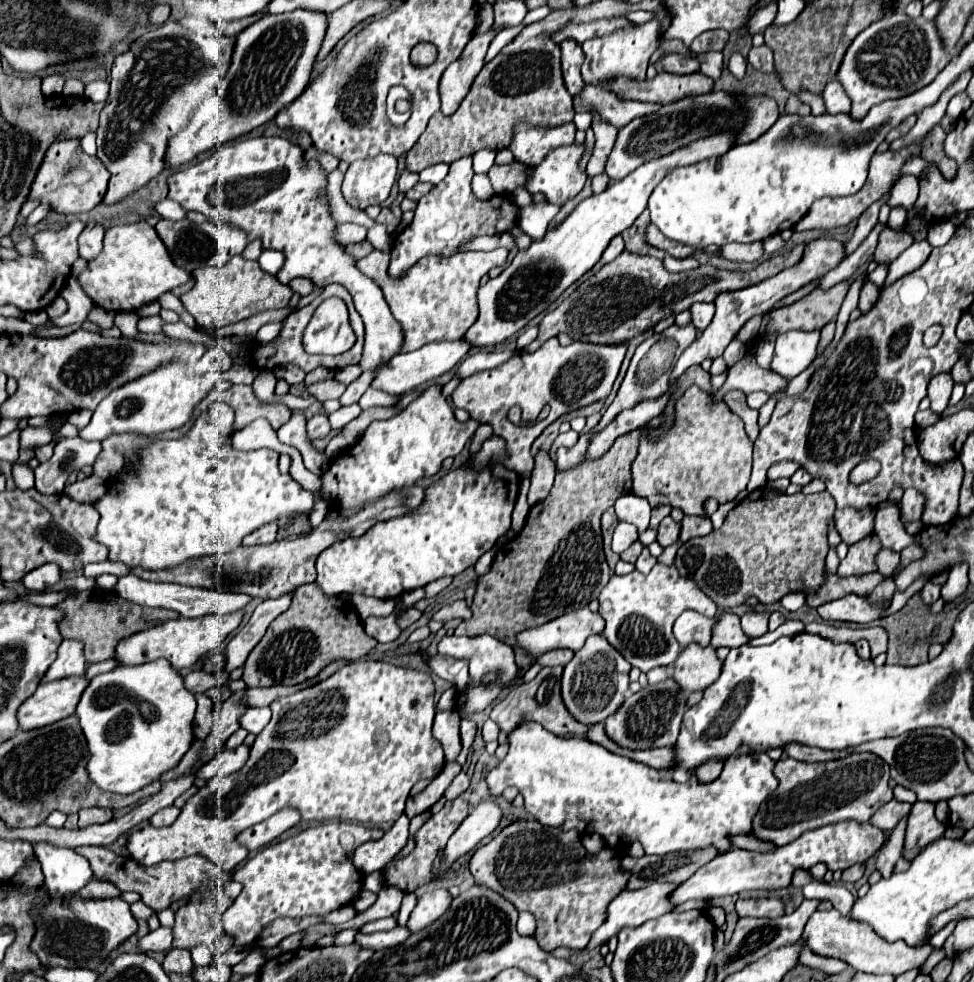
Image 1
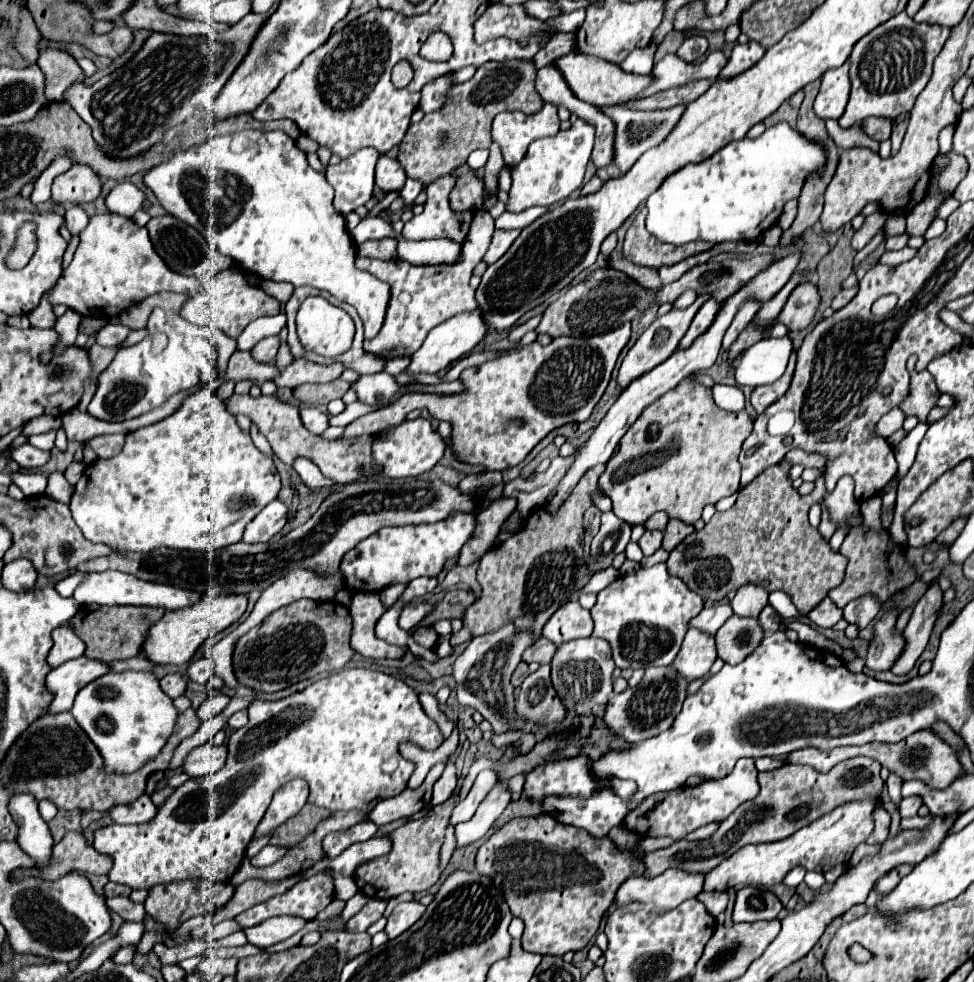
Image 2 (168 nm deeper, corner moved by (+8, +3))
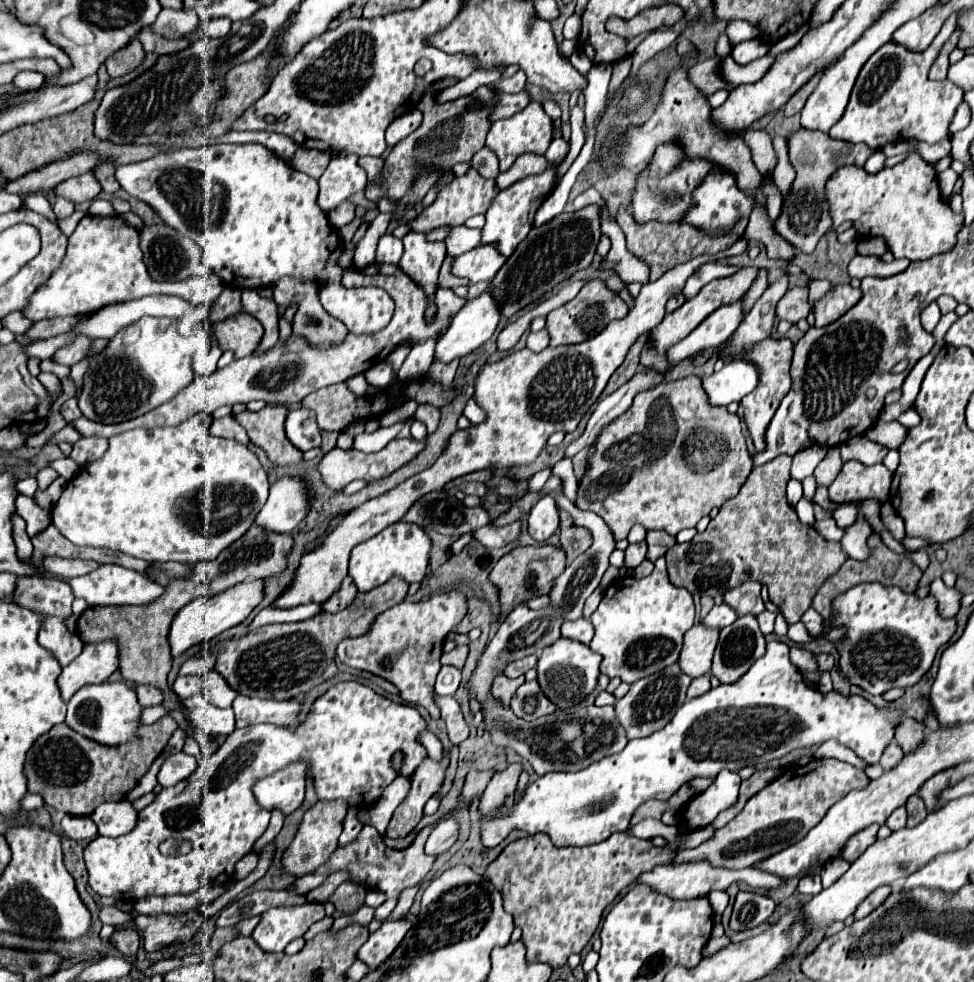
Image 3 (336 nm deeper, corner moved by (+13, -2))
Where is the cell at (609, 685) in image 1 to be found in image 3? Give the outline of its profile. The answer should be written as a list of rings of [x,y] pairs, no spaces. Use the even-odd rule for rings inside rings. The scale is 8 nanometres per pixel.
[[[559,638],[553,646],[547,646],[547,650],[541,652],[539,662],[537,662],[537,680],[545,696],[557,704],[563,710],[569,710],[583,702],[595,688],[597,688],[597,678],[599,678],[599,666],[601,666],[601,656],[595,654],[589,646],[575,642],[575,640],[565,640]]]

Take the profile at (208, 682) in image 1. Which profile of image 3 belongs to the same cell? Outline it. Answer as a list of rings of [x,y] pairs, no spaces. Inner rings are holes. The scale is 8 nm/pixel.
[[[143,684],[143,686],[137,686],[135,690],[137,690],[137,698],[141,706],[157,706],[163,702],[163,692],[155,686]]]

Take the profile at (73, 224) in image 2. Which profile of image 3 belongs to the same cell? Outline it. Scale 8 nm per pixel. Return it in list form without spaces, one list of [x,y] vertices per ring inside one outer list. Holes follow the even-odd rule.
[[[57,198],[57,202],[55,202],[55,208],[53,208],[53,212],[57,214],[57,218],[69,218],[71,214],[73,214],[73,202],[69,202],[69,200],[65,200],[65,198]]]

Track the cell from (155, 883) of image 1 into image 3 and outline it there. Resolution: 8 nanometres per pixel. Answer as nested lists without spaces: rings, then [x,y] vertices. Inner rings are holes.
[[[197,910],[185,914],[159,914],[137,916],[135,926],[143,934],[143,946],[147,952],[161,950],[173,942],[185,942],[201,926],[203,916]]]

